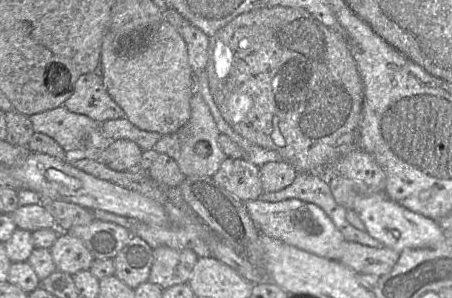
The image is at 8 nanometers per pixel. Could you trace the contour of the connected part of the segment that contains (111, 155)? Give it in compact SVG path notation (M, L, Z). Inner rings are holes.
M127 139L111 141L101 153L100 162L112 170L136 170L143 150L134 142Z

